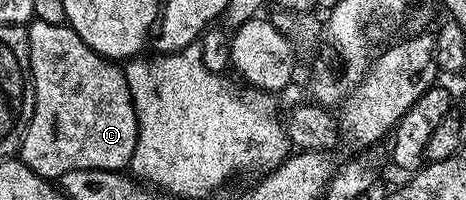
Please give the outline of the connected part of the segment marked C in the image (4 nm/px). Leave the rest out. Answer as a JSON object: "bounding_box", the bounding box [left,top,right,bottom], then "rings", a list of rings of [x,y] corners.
{"bounding_box":[19,18,137,181],"rings":[[[34,18],[27,27],[29,33],[29,77],[33,80],[33,116],[25,136],[21,139],[19,158],[32,169],[35,174],[41,175],[50,181],[60,180],[63,173],[71,173],[71,169],[103,169],[104,171],[124,172],[129,166],[131,157],[135,153],[135,141],[137,140],[137,114],[133,108],[133,98],[129,92],[129,86],[125,80],[125,72],[114,60],[104,59],[95,49],[91,49],[75,33],[73,28],[60,23],[59,25],[47,25],[47,21],[39,21]]]}

